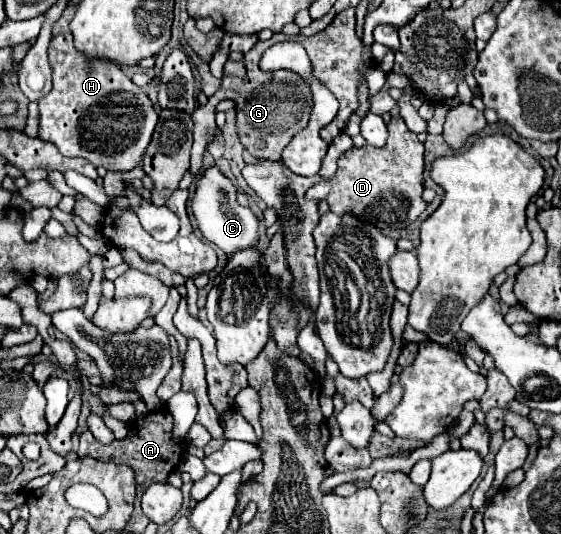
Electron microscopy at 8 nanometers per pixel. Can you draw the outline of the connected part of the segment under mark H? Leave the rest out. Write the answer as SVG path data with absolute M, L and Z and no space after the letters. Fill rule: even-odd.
M72 33L56 35L48 47L52 91L38 101L38 139L50 141L66 157L84 157L94 167L128 171L138 167L158 115L154 105L130 77L106 59L92 59L74 47Z

